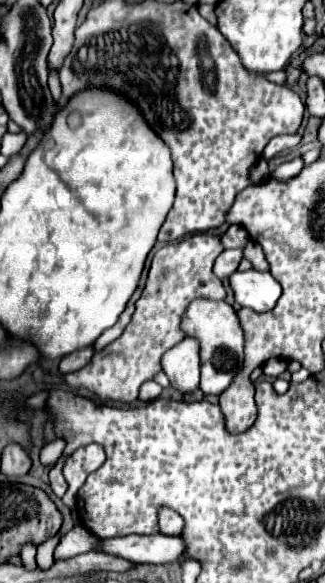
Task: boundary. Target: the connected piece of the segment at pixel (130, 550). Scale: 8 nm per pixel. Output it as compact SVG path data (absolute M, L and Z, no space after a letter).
M164 533L154 535L128 535L128 537L114 537L102 539L100 551L120 555L134 563L172 563L180 559L184 549L182 537L170 537Z

